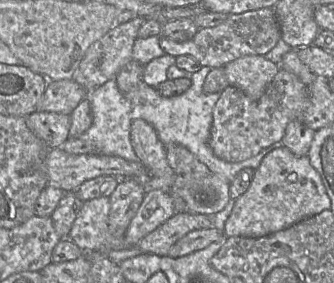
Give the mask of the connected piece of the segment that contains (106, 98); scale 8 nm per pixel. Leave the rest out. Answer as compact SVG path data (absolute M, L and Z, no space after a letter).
M202 66L201 69L190 74L190 87L176 97L163 97L156 88L150 87L144 81L138 88L125 97L119 90L114 79L107 81L102 86L88 92L87 99L92 111L92 125L80 135L78 139L91 143L96 154L118 156L127 161L141 162L135 153L131 138L131 122L135 119L143 119L156 130L160 141L166 147L168 144L178 144L187 148L196 158L204 163L209 170L231 183L237 174L245 168L255 168L272 148L283 147L282 140L263 149L256 156L245 161L231 163L218 158L210 147L210 130L213 121L213 109L219 100L221 93L206 94L203 85L212 68Z

